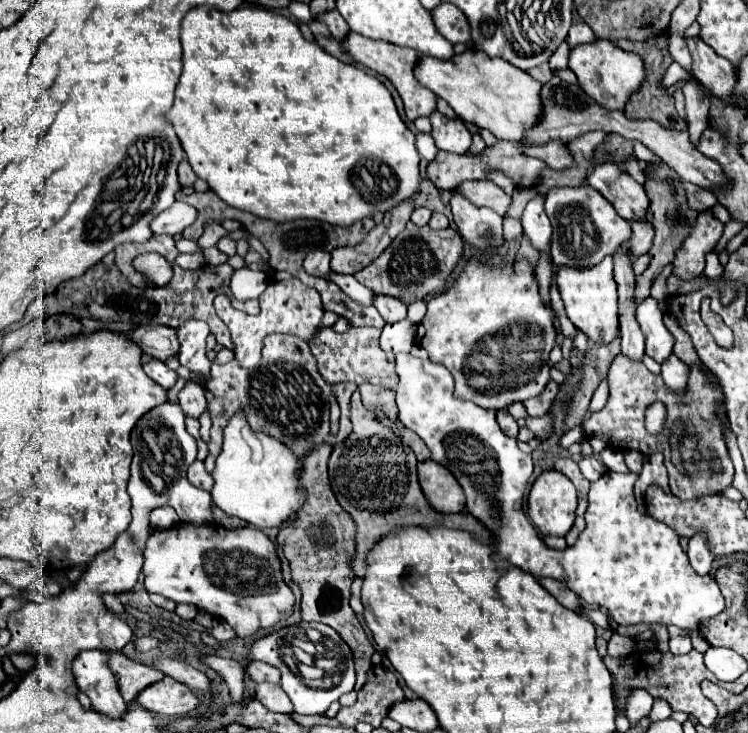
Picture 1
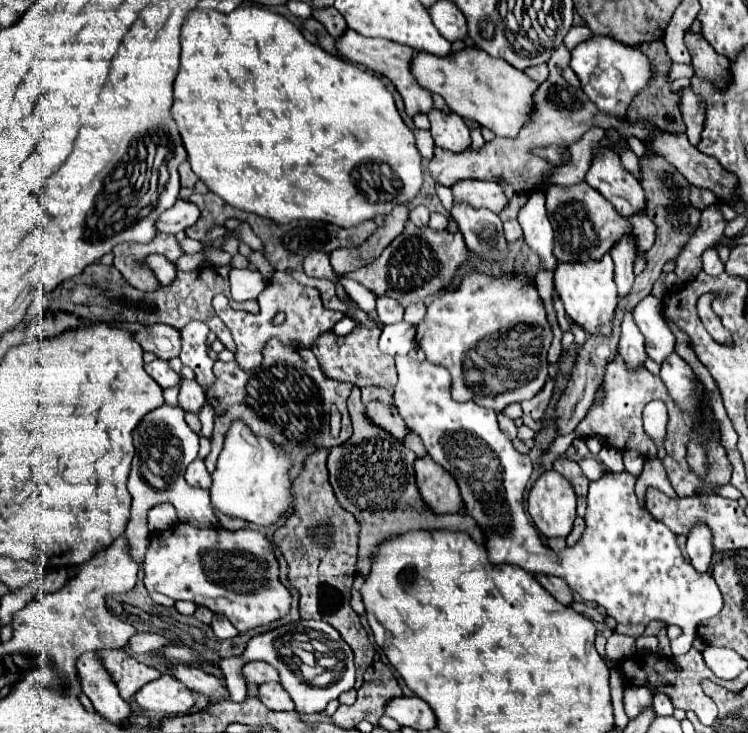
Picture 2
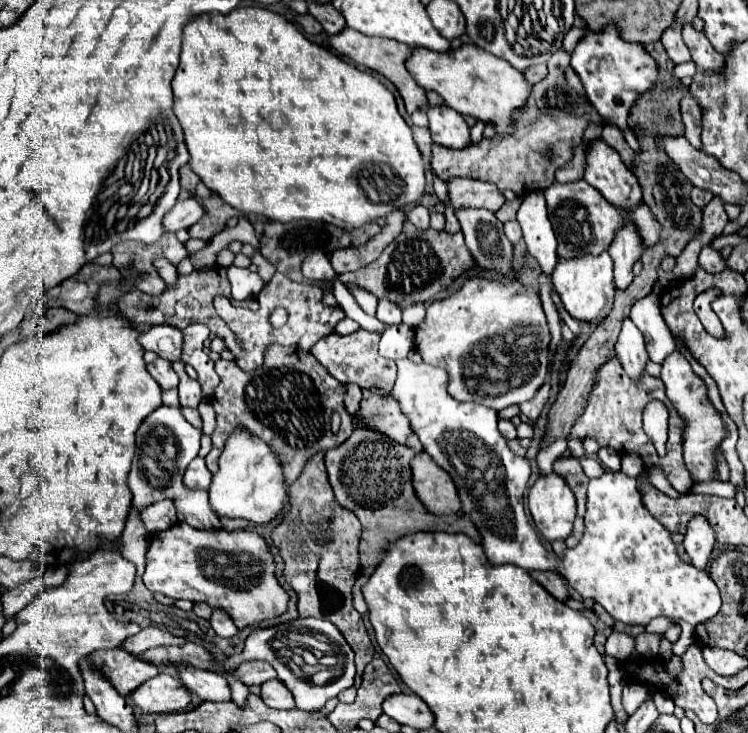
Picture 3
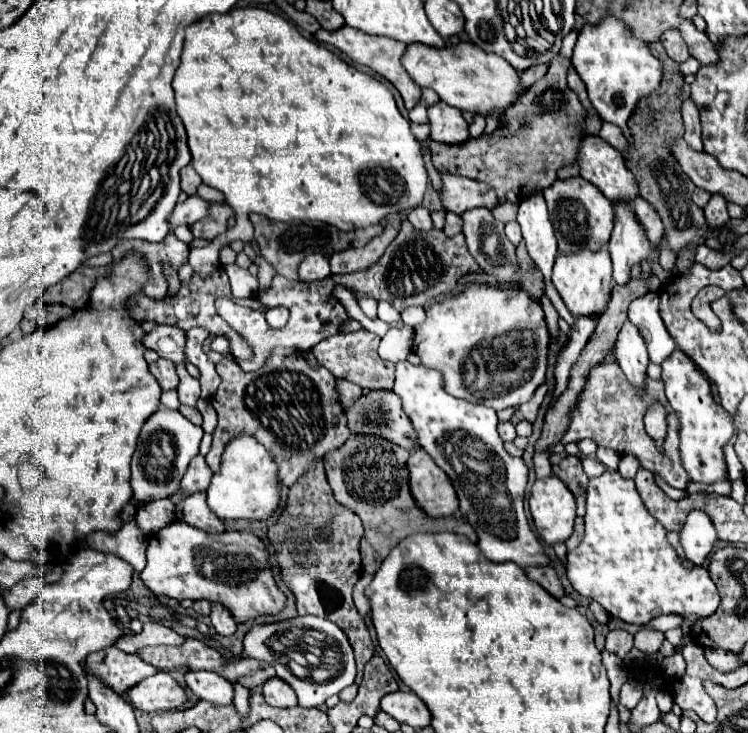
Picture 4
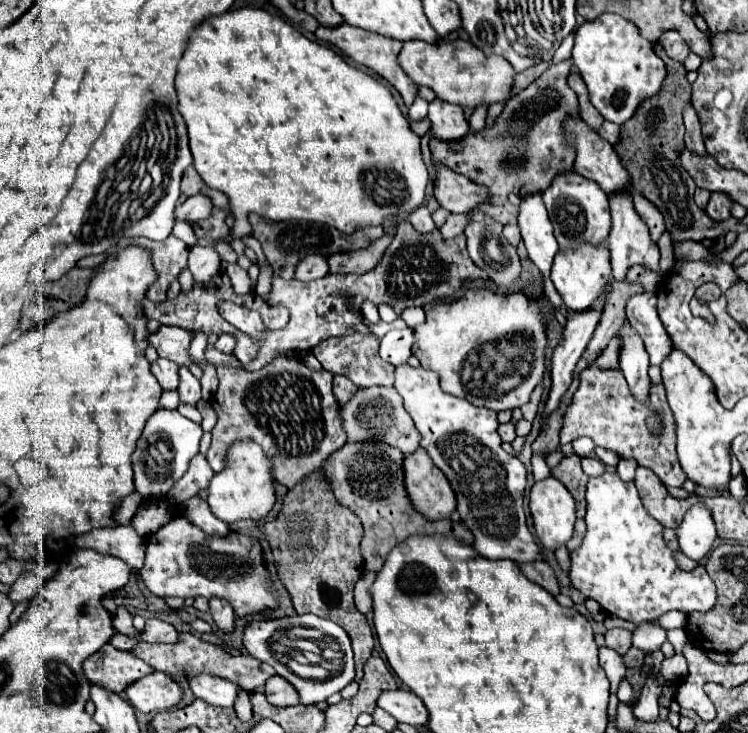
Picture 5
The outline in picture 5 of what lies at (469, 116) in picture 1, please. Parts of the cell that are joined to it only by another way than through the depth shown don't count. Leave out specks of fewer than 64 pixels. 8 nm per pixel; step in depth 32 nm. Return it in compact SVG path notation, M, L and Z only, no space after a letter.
M456 38L456 40L438 40L438 42L404 42L398 64L410 76L410 80L418 86L428 86L434 94L450 104L476 108L478 104L492 104L508 98L508 90L512 86L514 70L502 56L486 58L472 42Z

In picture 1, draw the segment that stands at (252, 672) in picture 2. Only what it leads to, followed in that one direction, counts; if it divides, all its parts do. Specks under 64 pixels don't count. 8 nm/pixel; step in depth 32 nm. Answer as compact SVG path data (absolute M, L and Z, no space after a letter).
M250 662L246 666L246 676L254 682L274 682L278 684L280 682L280 670L266 664L266 662Z

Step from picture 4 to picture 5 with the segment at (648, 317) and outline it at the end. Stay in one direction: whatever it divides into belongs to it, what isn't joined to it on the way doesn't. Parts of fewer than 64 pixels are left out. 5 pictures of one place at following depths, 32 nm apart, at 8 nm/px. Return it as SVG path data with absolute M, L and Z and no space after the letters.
M634 294L626 300L626 318L638 330L644 340L650 364L660 366L662 360L672 352L670 336L666 334L656 312L656 294Z

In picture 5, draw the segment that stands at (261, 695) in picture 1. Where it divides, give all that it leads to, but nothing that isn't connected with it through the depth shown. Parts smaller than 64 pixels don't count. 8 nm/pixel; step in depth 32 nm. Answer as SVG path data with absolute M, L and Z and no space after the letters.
M272 676L266 682L266 698L270 704L274 706L294 706L298 704L298 692L294 690L294 686L290 686L286 680L282 680L282 676Z

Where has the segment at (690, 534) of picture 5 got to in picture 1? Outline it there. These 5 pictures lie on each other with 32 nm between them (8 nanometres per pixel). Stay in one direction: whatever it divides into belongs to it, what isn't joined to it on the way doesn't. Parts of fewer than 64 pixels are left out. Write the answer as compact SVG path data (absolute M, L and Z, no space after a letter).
M694 532L694 536L692 536L690 542L688 542L688 558L690 558L692 568L694 568L700 576L704 576L704 574L710 572L714 556L710 554L706 532Z

